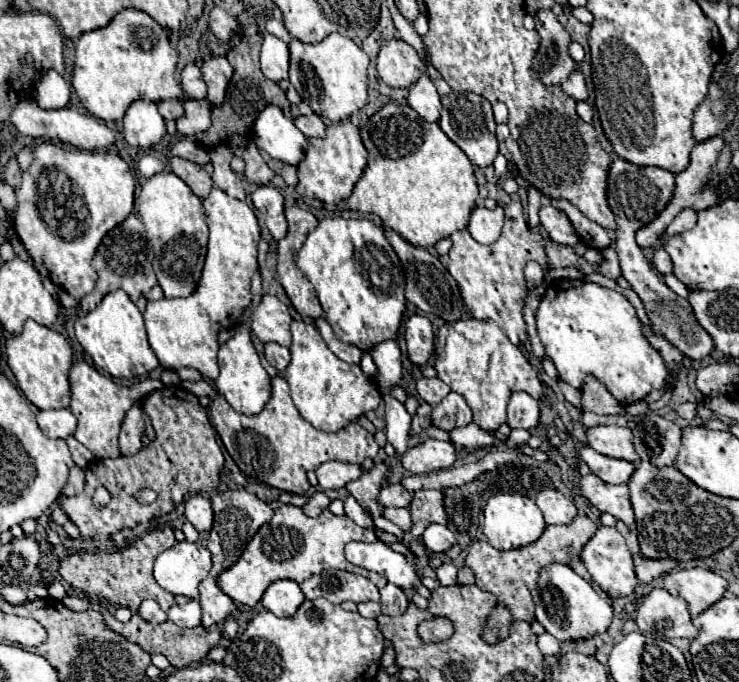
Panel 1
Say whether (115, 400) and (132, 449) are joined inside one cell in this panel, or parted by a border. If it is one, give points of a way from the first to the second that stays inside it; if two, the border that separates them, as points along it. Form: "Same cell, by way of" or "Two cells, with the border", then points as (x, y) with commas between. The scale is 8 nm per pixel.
Two cells, with the border (121, 456), (119, 446), (119, 434), (122, 426), (122, 421), (124, 421), (124, 417), (126, 417), (126, 413), (132, 408), (132, 405), (140, 403)

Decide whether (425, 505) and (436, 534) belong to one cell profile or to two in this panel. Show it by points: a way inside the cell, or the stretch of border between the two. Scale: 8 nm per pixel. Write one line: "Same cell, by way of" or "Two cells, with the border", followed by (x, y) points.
Two cells, with the border (421, 537), (424, 534), (424, 531), (431, 524), (440, 524), (445, 526), (449, 525)

